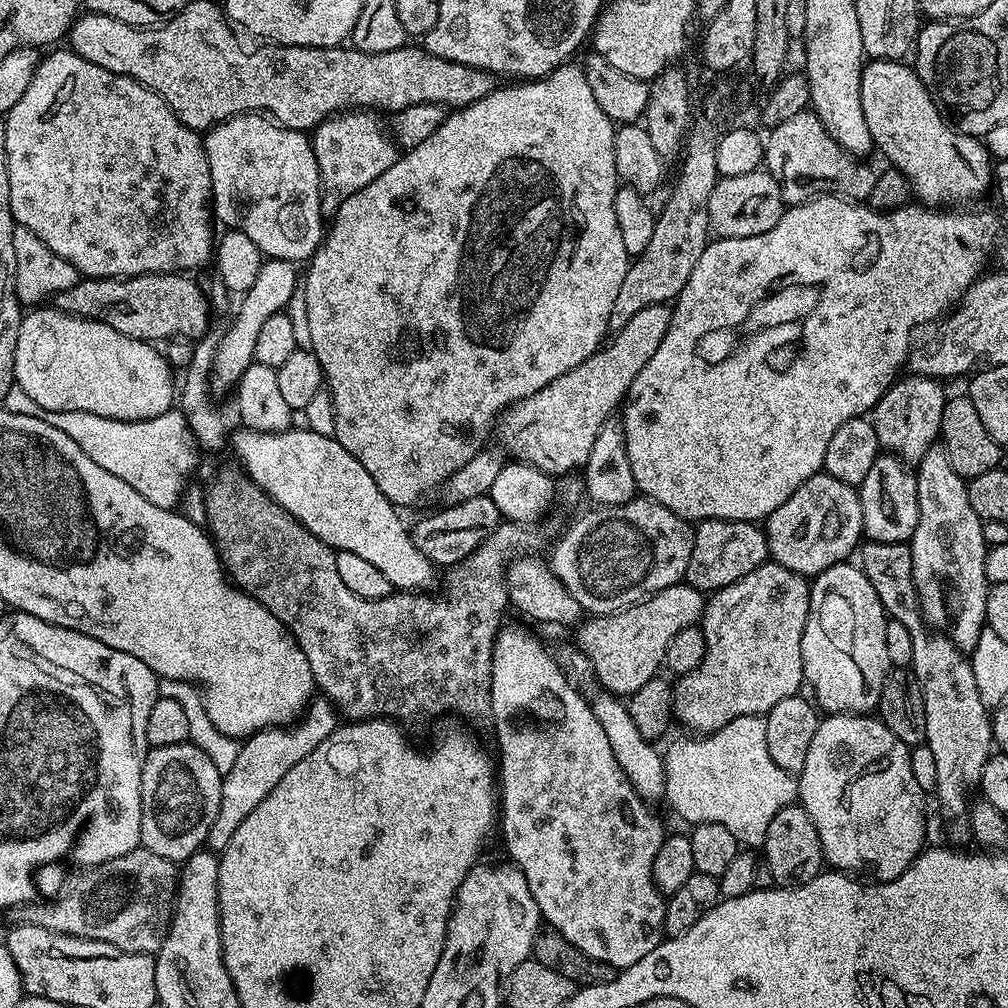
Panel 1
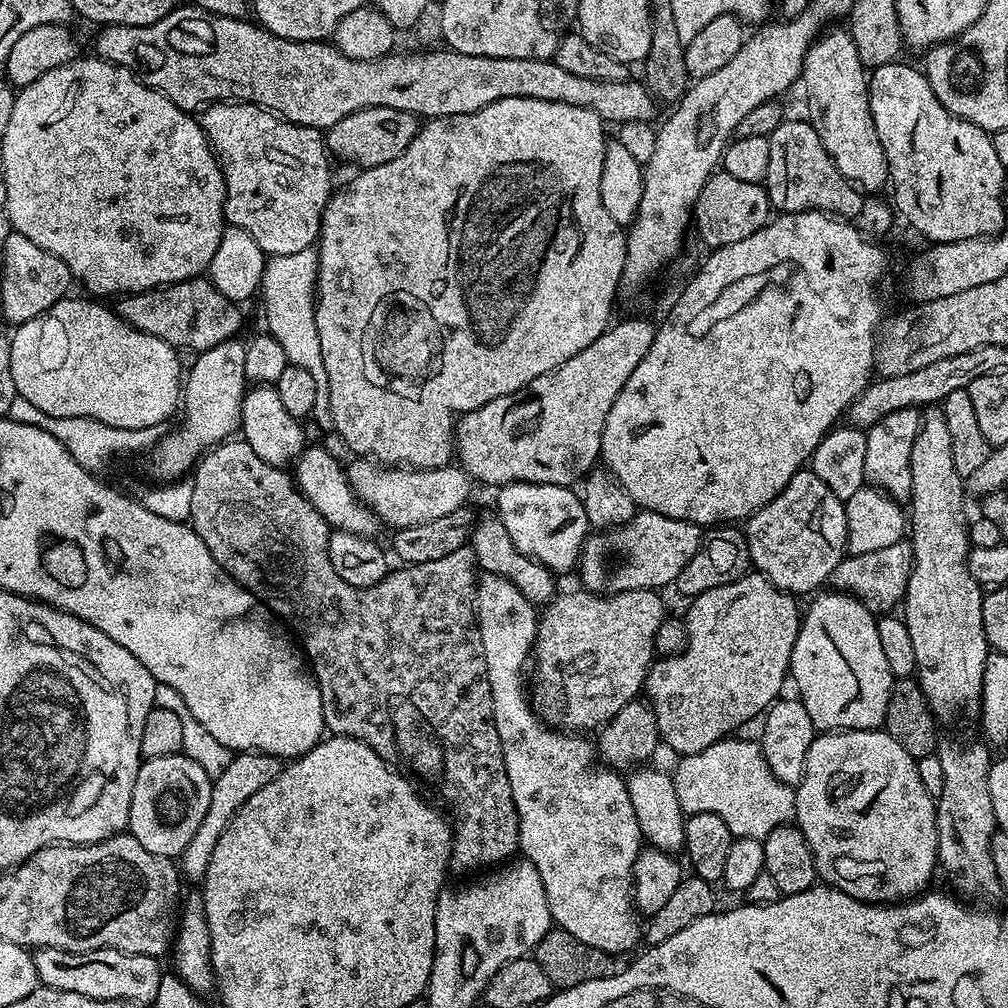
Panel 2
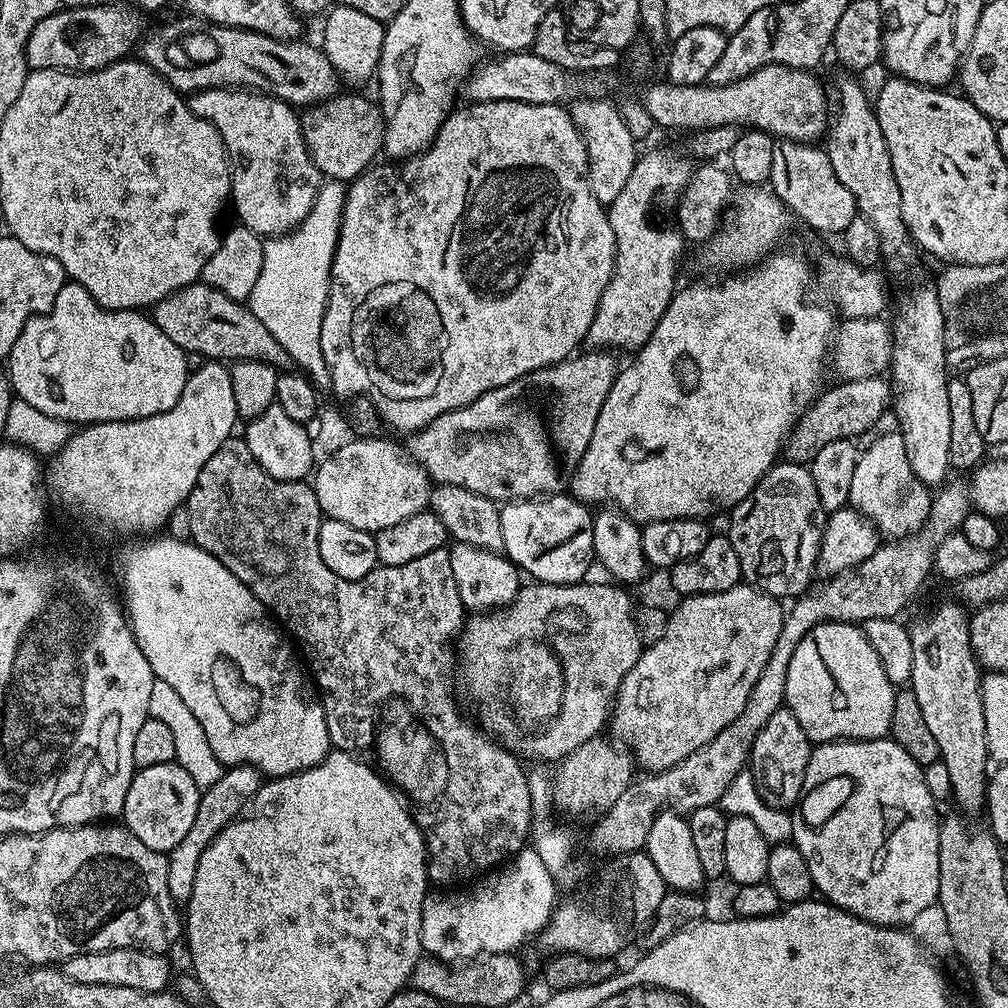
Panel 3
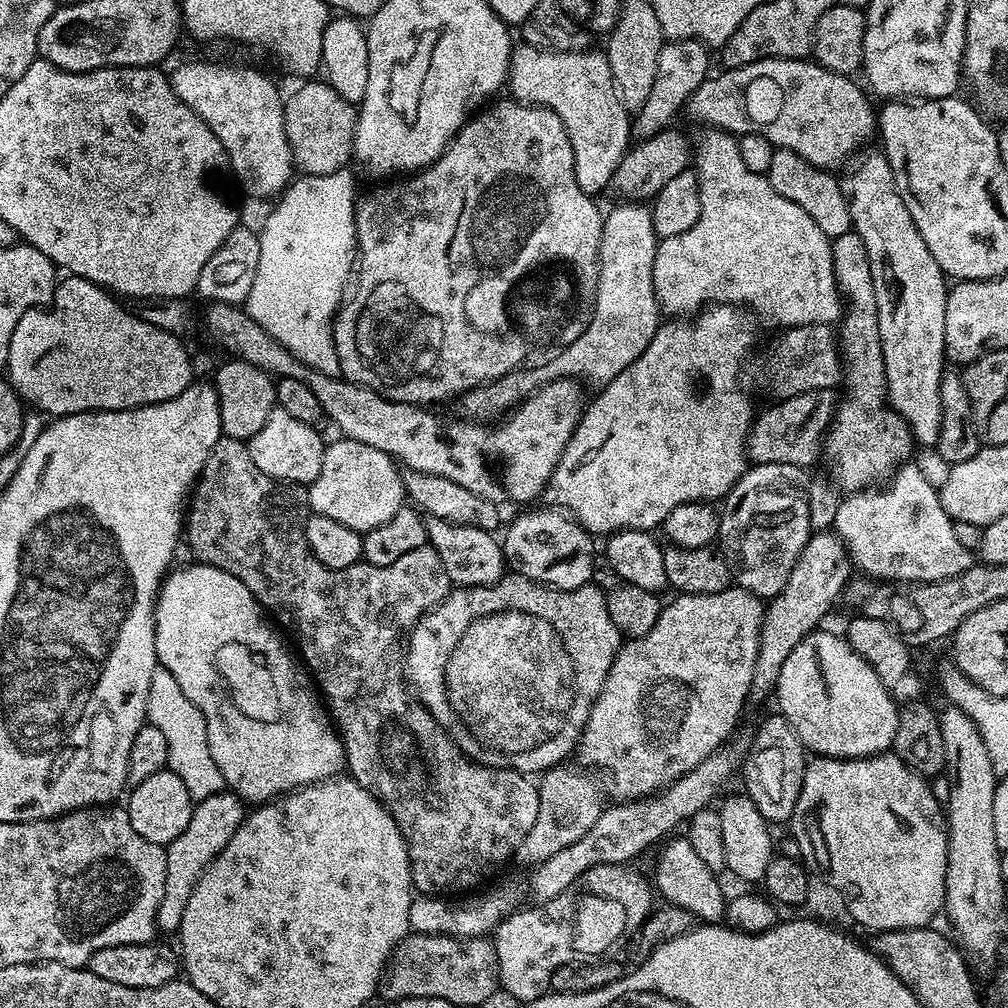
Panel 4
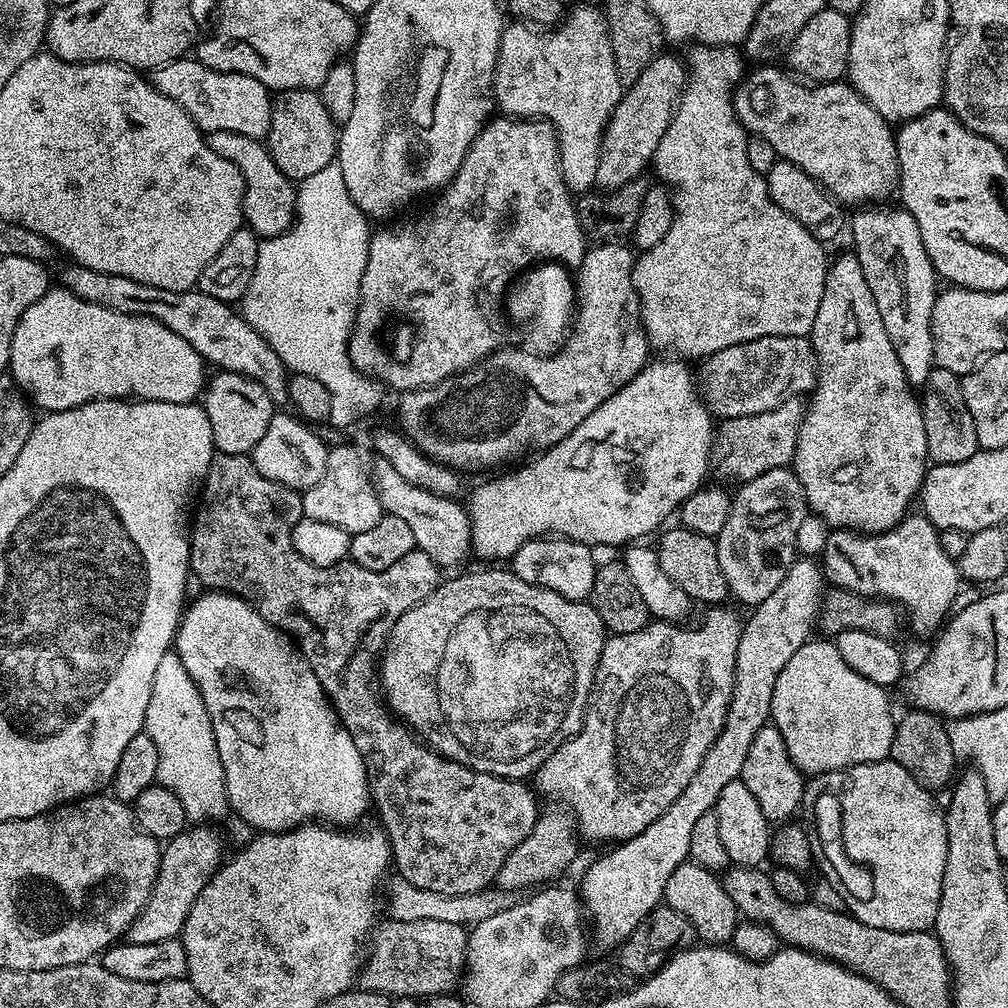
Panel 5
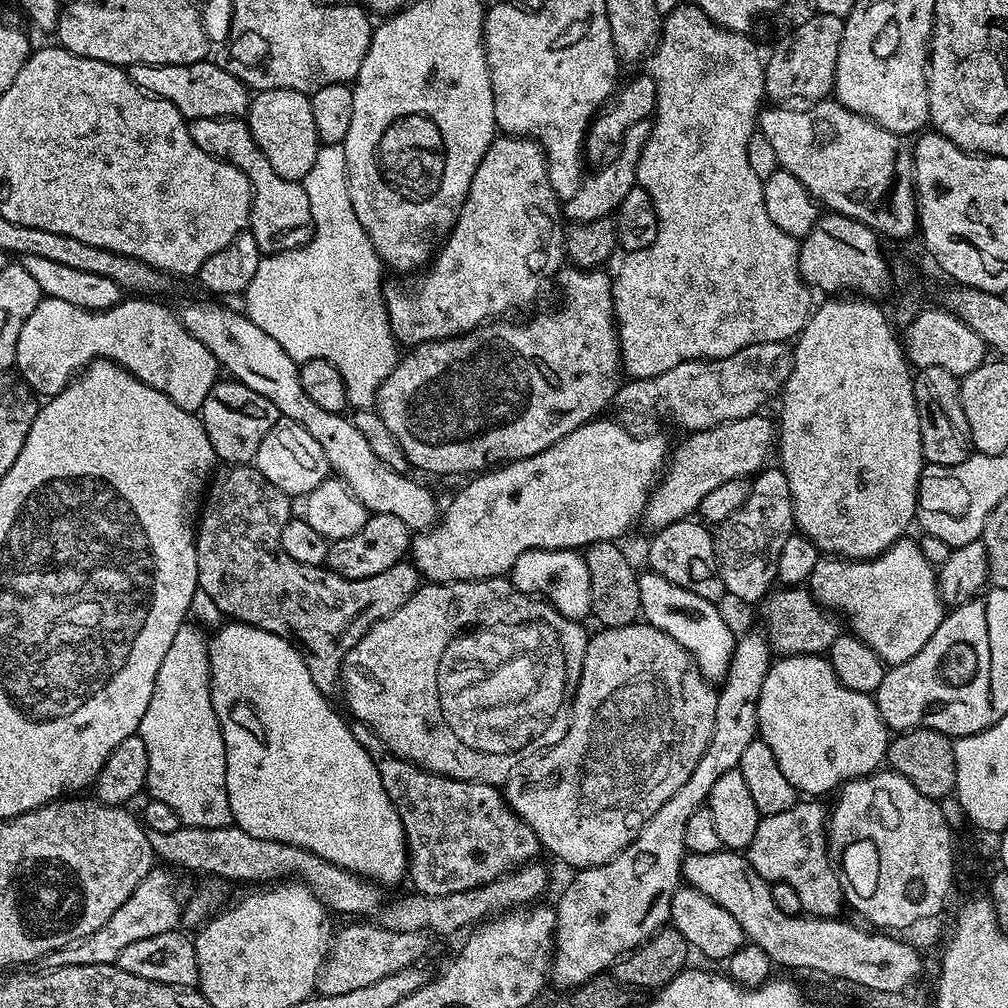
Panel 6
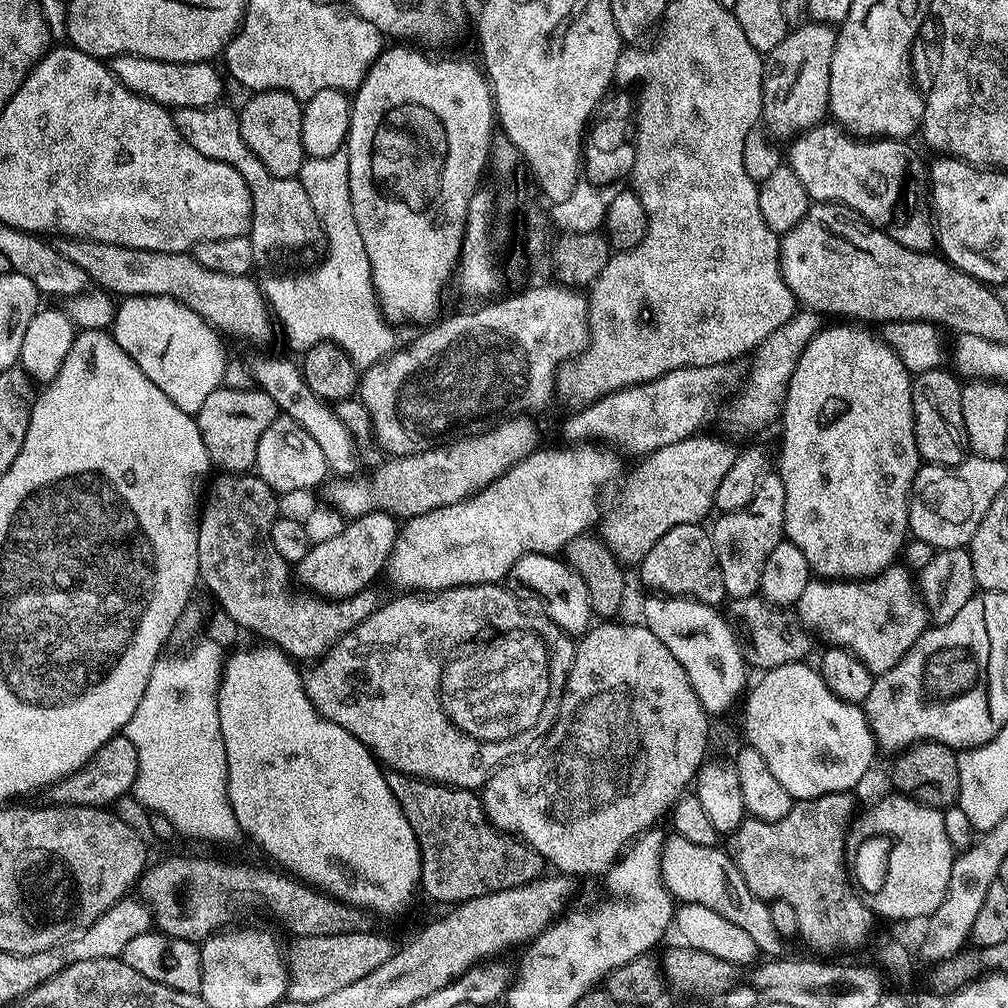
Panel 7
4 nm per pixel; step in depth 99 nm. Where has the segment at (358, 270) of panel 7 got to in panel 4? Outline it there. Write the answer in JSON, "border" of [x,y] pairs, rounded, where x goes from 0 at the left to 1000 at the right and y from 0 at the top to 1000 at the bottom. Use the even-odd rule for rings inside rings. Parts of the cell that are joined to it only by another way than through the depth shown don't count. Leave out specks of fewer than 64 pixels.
{"border":[[[342,165],[331,173],[299,174],[282,188],[273,199],[274,207],[256,226],[256,272],[244,299],[246,313],[252,315],[260,327],[298,358],[327,373],[337,370],[329,318],[338,309],[355,258],[355,189],[347,168]]]}

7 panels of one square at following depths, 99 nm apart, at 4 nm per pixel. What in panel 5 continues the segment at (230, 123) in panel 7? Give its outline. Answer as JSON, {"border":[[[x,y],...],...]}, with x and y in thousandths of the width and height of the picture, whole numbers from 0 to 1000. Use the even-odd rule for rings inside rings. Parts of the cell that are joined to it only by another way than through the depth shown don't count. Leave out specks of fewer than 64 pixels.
{"border":[[[216,129],[205,132],[204,138],[212,153],[220,153],[228,161],[236,165],[242,178],[242,217],[245,225],[255,235],[280,234],[294,217],[295,184],[286,178],[272,161],[265,146],[259,140],[246,137],[244,133],[232,133],[228,129]]]}

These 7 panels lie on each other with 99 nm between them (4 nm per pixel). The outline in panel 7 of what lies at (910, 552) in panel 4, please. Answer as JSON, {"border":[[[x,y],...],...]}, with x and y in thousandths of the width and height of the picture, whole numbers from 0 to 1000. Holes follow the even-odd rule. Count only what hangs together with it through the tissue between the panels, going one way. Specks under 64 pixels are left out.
{"border":[[[896,562],[880,563],[860,575],[803,574],[800,585],[796,585],[796,593],[792,593],[788,601],[788,606],[791,615],[807,632],[814,631],[818,635],[816,638],[826,643],[840,643],[867,669],[891,661],[891,657],[900,649],[903,641],[911,637],[923,615],[916,594],[907,582],[906,572]]]}

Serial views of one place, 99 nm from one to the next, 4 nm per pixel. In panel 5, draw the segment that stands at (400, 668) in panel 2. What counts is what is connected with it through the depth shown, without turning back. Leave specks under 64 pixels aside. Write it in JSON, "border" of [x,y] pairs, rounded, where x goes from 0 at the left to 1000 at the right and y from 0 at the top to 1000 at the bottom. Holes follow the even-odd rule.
{"border":[[[214,448],[206,463],[206,468],[202,471],[201,484],[202,489],[200,486],[196,492],[197,500],[199,499],[198,505],[196,505],[196,500],[192,508],[192,515],[188,520],[190,541],[188,542],[187,563],[189,570],[193,574],[195,571],[203,579],[201,581],[203,584],[226,587],[229,591],[239,591],[245,599],[249,599],[252,605],[256,605],[256,609],[260,609],[260,613],[264,613],[264,617],[268,617],[273,623],[277,623],[279,627],[289,631],[299,649],[306,654],[319,685],[325,689],[330,704],[335,708],[339,720],[347,728],[347,732],[351,732],[351,740],[355,740],[355,748],[359,748],[365,769],[365,787],[368,797],[371,799],[371,806],[377,809],[377,813],[381,816],[379,821],[385,830],[385,837],[389,840],[389,857],[392,864],[399,871],[403,871],[403,875],[411,875],[411,879],[419,879],[419,883],[431,883],[431,887],[442,887],[443,889],[470,887],[474,883],[485,880],[491,874],[494,863],[498,863],[498,855],[502,855],[506,843],[510,843],[510,839],[514,839],[514,835],[521,833],[526,827],[526,823],[530,823],[530,815],[534,809],[533,787],[525,779],[524,783],[520,774],[503,774],[497,770],[463,762],[454,756],[443,754],[441,750],[434,748],[430,742],[424,741],[404,718],[389,709],[380,689],[371,682],[371,655],[365,652],[364,647],[364,643],[380,627],[382,630],[393,618],[393,615],[399,613],[399,609],[403,609],[403,605],[407,605],[412,599],[419,597],[438,578],[438,564],[430,558],[427,550],[416,546],[403,550],[403,554],[395,554],[395,558],[391,558],[391,562],[386,562],[383,565],[363,565],[350,559],[346,559],[344,562],[320,563],[312,562],[312,558],[304,558],[304,554],[300,554],[300,550],[296,550],[296,546],[292,546],[290,541],[290,523],[302,512],[301,491],[295,485],[285,484],[264,474],[250,461],[249,451],[237,452],[236,450]]]}

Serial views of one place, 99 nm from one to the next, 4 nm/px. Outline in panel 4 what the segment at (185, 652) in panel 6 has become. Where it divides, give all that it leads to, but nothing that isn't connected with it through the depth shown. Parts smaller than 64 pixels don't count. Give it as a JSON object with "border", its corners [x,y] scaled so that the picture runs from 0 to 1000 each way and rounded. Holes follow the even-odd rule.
{"border":[[[155,662],[153,669],[149,669],[149,688],[145,696],[146,717],[157,720],[167,737],[166,765],[177,768],[185,784],[188,784],[191,795],[203,794],[210,788],[223,785],[224,779],[220,772],[220,764],[212,757],[206,739],[204,728],[204,712],[200,712],[200,704],[181,688],[181,681],[177,681],[173,669],[169,665]]]}

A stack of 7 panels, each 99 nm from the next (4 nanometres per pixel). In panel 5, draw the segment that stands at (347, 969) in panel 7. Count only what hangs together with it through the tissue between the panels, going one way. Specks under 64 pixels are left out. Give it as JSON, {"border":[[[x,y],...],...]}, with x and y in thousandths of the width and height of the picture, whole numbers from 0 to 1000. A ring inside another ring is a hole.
{"border":[[[388,911],[372,918],[367,929],[369,941],[364,941],[363,951],[355,965],[356,979],[367,984],[380,984],[386,990],[407,988],[410,990],[424,990],[431,987],[447,985],[457,975],[460,957],[464,951],[465,922],[450,915],[395,915]]]}

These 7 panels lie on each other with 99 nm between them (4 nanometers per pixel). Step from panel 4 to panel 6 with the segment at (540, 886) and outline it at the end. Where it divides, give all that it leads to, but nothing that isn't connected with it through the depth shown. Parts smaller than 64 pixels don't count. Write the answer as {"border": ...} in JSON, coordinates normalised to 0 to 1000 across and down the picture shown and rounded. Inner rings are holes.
{"border":[[[233,817],[224,820],[180,818],[171,827],[160,827],[157,823],[147,821],[144,825],[152,848],[166,858],[196,863],[202,865],[198,867],[215,869],[224,875],[254,873],[253,876],[264,877],[277,873],[295,873],[305,878],[322,901],[330,906],[373,907],[383,893],[382,882],[376,876],[333,860],[302,841],[268,832],[252,831]]]}

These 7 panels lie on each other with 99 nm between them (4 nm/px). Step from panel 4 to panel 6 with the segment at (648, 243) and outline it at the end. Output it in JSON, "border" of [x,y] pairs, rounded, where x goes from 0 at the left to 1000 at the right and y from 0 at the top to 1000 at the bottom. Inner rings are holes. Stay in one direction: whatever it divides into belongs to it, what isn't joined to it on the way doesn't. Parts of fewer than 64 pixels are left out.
{"border":[[[570,264],[563,267],[560,274],[560,299],[553,310],[540,310],[521,321],[496,321],[500,319],[485,319],[477,321],[469,329],[459,329],[457,333],[447,333],[441,337],[428,337],[422,341],[412,342],[406,353],[398,352],[393,365],[379,379],[373,389],[372,406],[376,409],[379,419],[383,419],[387,431],[399,442],[406,461],[410,465],[418,464],[421,468],[431,468],[435,472],[460,472],[476,470],[497,458],[517,456],[523,452],[534,450],[550,438],[562,435],[573,423],[582,421],[584,417],[590,417],[602,401],[606,402],[611,395],[611,388],[617,380],[617,362],[615,360],[615,332],[611,329],[611,313],[607,303],[607,279],[608,275],[599,271],[599,268],[584,268]]]}

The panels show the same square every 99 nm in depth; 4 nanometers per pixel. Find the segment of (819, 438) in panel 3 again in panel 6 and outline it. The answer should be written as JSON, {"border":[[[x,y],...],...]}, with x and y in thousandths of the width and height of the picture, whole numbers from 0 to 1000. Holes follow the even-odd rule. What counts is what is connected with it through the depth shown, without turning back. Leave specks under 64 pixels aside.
{"border":[[[758,411],[741,413],[735,417],[725,417],[719,421],[713,421],[707,425],[701,425],[695,429],[686,430],[675,441],[666,445],[661,457],[661,463],[657,471],[652,475],[651,482],[643,491],[643,500],[639,503],[637,520],[646,526],[654,526],[665,522],[674,516],[682,516],[693,505],[696,494],[704,490],[716,478],[725,476],[737,476],[753,469],[763,459],[762,451],[767,451],[768,441],[772,437],[772,425],[758,414]]]}

